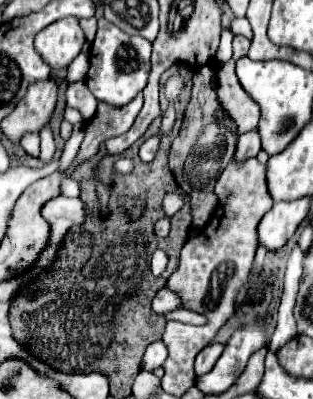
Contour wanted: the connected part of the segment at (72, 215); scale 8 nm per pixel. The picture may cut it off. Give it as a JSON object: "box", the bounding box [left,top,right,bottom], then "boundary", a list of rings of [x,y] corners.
{"box":[41,197,85,243],"boundary":[[[55,197],[49,199],[41,215],[45,215],[49,227],[51,227],[51,237],[61,243],[61,239],[67,235],[67,231],[75,225],[81,225],[85,219],[85,209],[81,199],[67,199],[67,197]]]}

